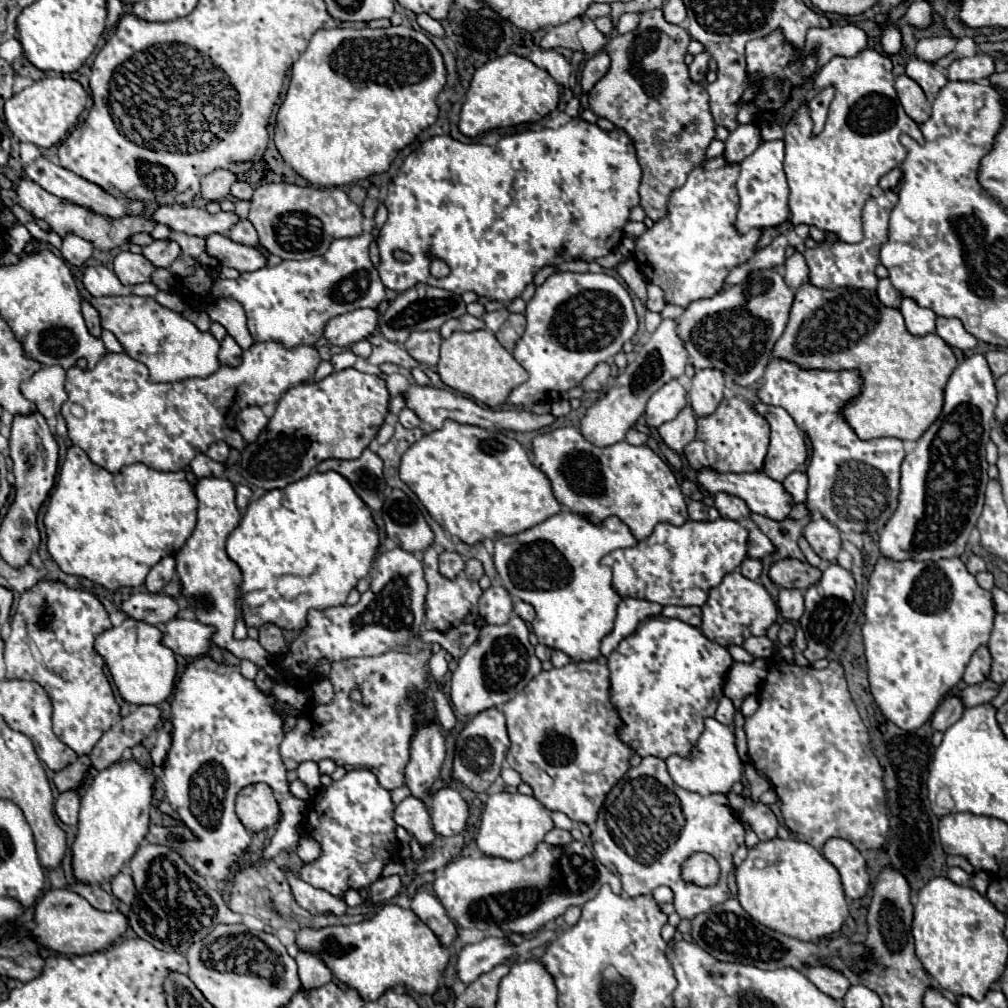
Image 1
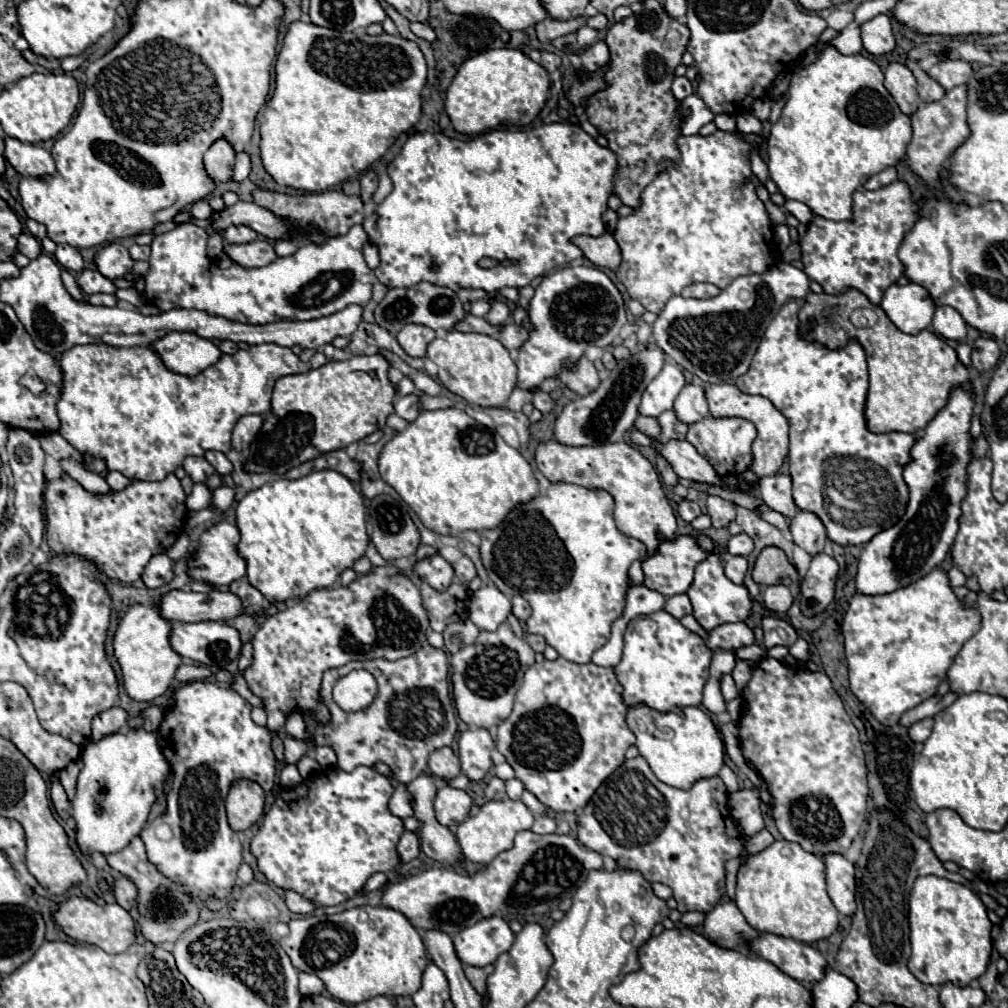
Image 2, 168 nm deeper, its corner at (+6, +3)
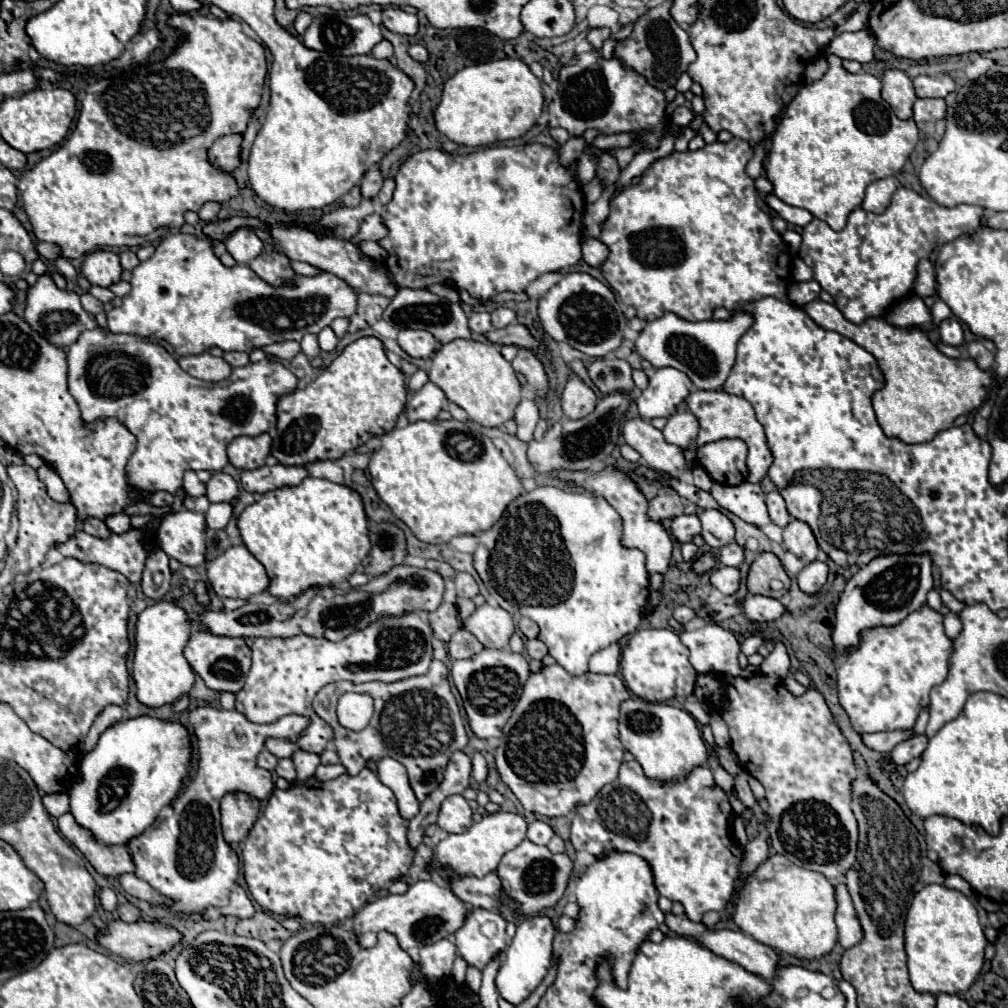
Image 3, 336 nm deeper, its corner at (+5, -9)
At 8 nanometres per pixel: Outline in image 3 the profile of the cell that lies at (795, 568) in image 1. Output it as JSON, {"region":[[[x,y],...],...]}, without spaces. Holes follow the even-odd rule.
{"region":[[[760,553],[760,557],[756,557],[756,561],[750,565],[746,587],[750,593],[756,593],[756,595],[782,597],[790,589],[790,579],[774,553]],[[774,579],[782,583],[782,591],[778,593],[772,593],[770,589],[770,581]]]}

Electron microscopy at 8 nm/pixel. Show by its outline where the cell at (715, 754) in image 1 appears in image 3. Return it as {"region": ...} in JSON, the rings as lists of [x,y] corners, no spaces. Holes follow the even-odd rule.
{"region":[[[626,699],[620,703],[620,741],[642,765],[644,773],[656,781],[682,781],[694,767],[704,765],[708,751],[702,741],[702,731],[690,713],[668,705]]]}

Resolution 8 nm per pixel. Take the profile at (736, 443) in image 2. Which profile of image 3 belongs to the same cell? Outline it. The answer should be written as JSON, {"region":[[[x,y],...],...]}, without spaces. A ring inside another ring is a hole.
{"region":[[[720,439],[698,449],[696,463],[722,485],[740,485],[748,479],[746,443],[740,439]]]}

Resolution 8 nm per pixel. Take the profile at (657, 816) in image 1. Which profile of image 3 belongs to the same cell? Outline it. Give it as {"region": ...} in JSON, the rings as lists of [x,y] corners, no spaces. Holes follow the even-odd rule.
{"region":[[[624,761],[616,783],[606,785],[590,803],[576,807],[570,841],[576,851],[588,851],[594,857],[610,849],[644,857],[652,867],[658,893],[680,901],[686,915],[700,921],[706,911],[726,909],[740,875],[742,849],[736,847],[730,819],[728,795],[714,783],[706,765],[692,769],[680,783],[660,783],[646,777],[638,761]]]}

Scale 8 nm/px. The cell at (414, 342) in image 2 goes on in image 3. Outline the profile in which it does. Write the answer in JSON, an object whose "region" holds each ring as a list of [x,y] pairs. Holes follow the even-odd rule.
{"region":[[[402,329],[398,333],[398,343],[410,357],[416,359],[428,359],[438,347],[438,341],[432,337],[432,333],[418,329]]]}

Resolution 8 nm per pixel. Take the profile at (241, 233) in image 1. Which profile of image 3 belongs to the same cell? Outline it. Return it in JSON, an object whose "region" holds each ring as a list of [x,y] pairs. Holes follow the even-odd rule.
{"region":[[[236,229],[226,241],[228,253],[236,259],[236,263],[250,263],[254,257],[262,253],[262,241],[252,229]]]}

